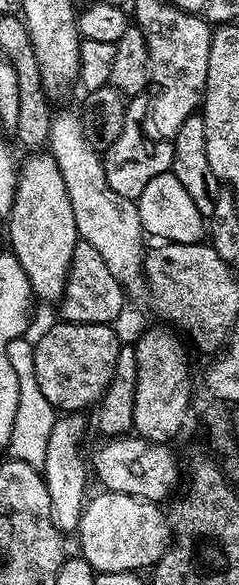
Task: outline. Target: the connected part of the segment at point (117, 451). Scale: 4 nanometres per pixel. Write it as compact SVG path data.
M114 436L103 442L106 443L94 454L92 474L106 485L103 487L109 493L127 494L162 504L166 497L169 499L179 489L178 458L169 450L169 445L137 436Z

